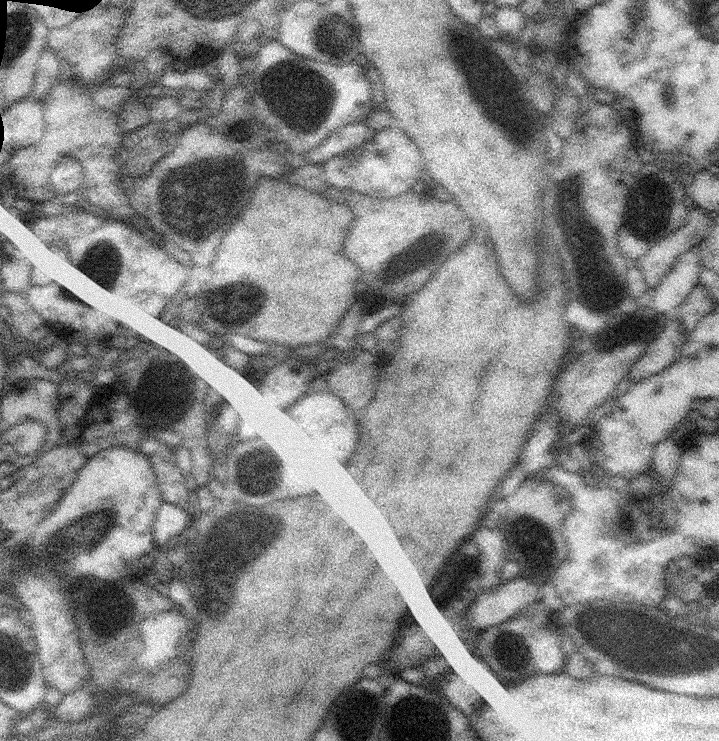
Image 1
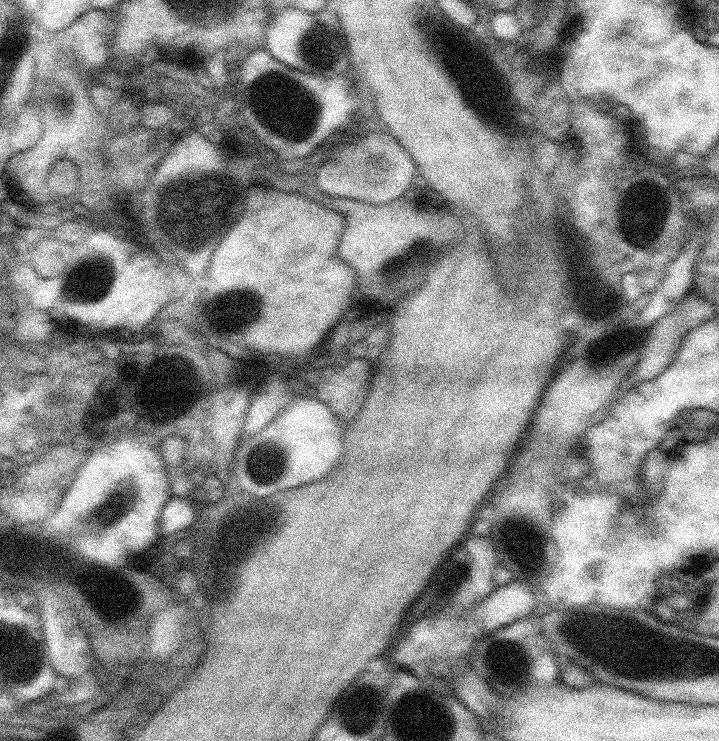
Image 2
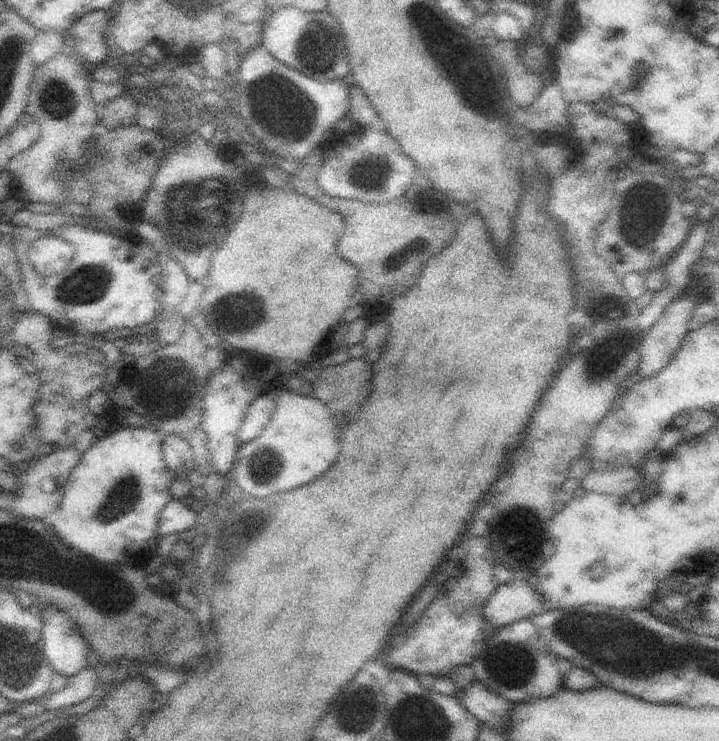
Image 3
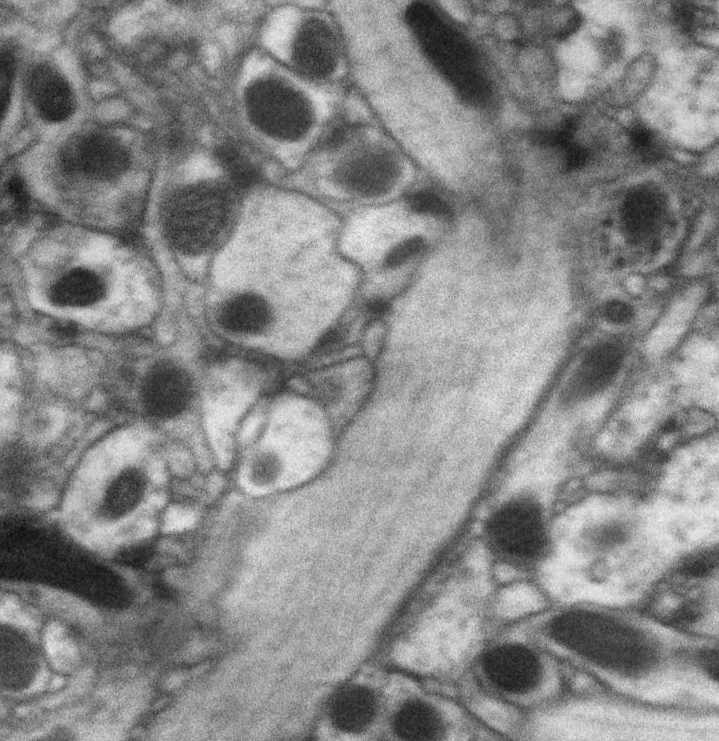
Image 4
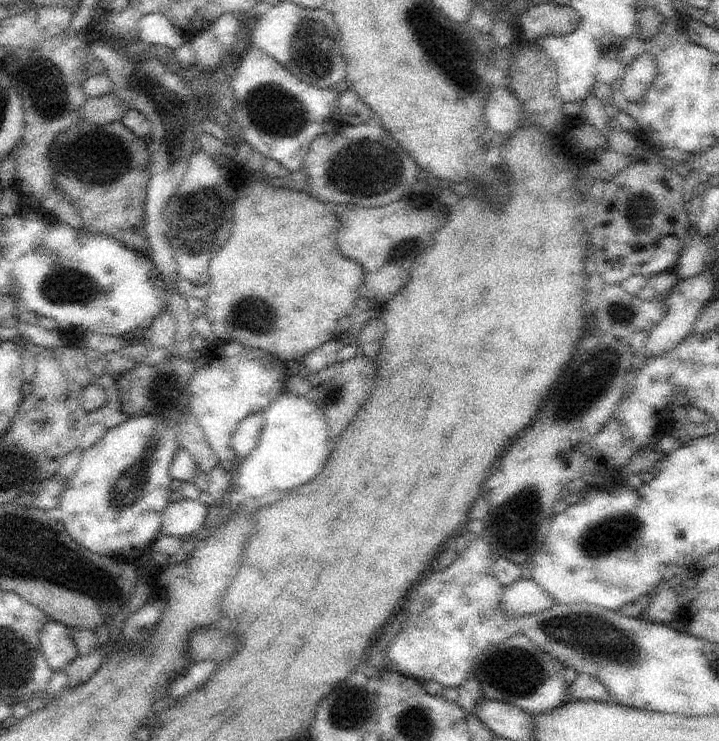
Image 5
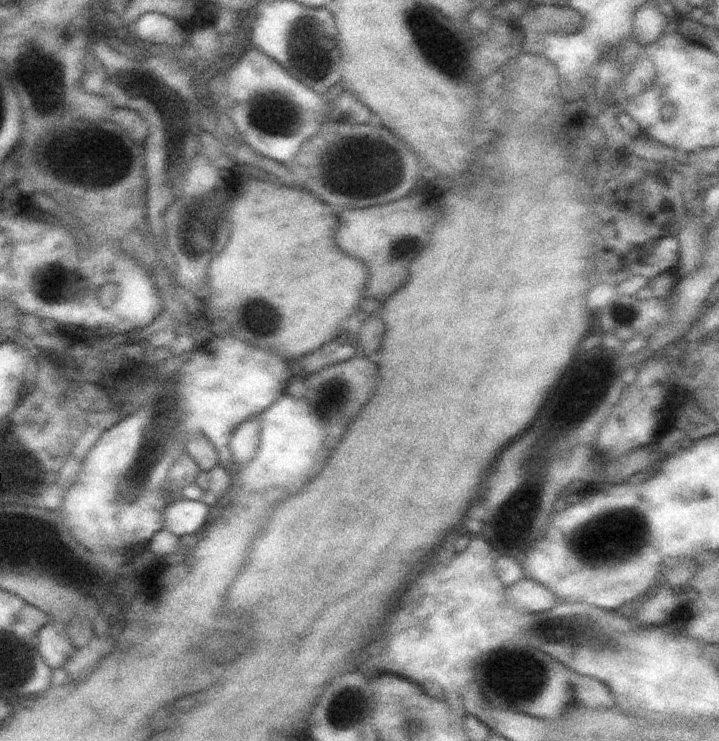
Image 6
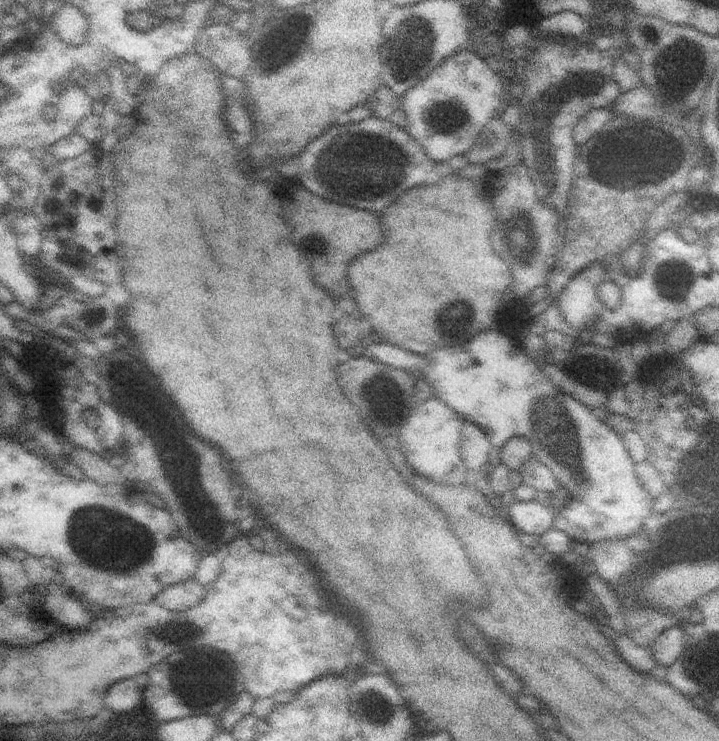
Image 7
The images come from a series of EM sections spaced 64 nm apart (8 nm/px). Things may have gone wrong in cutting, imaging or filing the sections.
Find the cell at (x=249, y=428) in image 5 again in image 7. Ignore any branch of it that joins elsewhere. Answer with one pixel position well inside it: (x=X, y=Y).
(x=473, y=446)

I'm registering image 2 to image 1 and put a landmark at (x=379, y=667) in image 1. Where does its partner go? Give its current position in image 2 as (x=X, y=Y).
(x=386, y=660)

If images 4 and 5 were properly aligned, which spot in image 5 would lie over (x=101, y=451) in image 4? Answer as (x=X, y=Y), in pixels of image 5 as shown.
(x=101, y=451)

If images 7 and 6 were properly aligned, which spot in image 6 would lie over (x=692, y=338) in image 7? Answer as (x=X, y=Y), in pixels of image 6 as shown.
(x=26, y=338)

